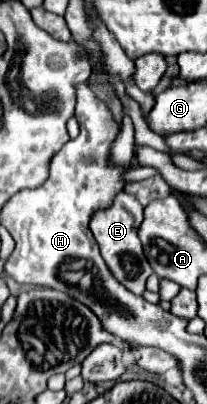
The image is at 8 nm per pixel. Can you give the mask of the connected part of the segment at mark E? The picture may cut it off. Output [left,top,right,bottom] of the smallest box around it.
[90,192,152,296]

